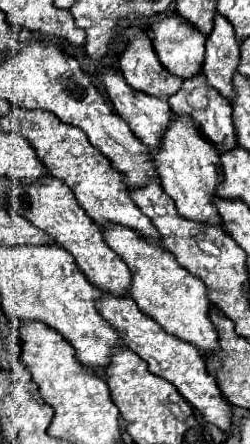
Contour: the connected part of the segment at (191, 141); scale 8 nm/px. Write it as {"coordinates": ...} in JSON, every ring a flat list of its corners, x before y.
{"coordinates":[[173,115,173,121,163,135,161,149,155,153,155,165,161,177,161,187,167,191,167,195,175,201,175,207,181,217,195,221,195,223,207,223,207,225,219,225,223,227,221,215,217,207,213,205,215,189,223,181,223,175,219,173,219,151,213,143,209,143,199,131,193,129,189,117]]}

